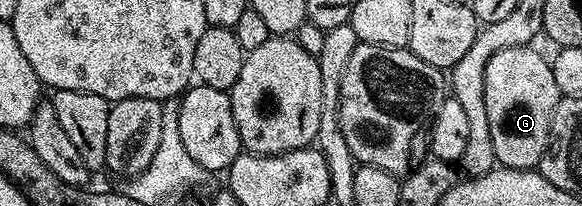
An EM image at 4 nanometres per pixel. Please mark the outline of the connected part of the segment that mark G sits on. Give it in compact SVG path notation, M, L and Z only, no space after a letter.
M531 45L501 49L493 53L493 57L489 57L489 65L485 65L485 117L489 117L489 137L493 137L493 153L499 167L512 167L518 171L538 168L551 139L551 118L561 96L557 81L553 81L548 56L543 56L535 49Z

